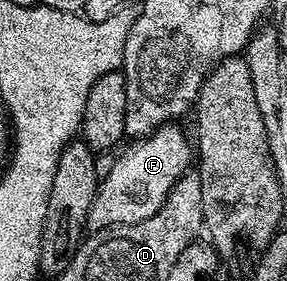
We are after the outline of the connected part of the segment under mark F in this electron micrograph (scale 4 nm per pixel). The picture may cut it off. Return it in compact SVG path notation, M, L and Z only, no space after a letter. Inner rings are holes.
M168 124L159 126L148 134L146 138L141 138L130 143L131 147L122 155L116 157L109 176L105 176L99 183L99 193L96 194L93 204L87 213L88 231L110 230L112 226L132 226L141 220L149 220L167 202L167 197L171 194L171 189L183 174L188 173L193 166L193 142L187 139L185 131L179 124Z

